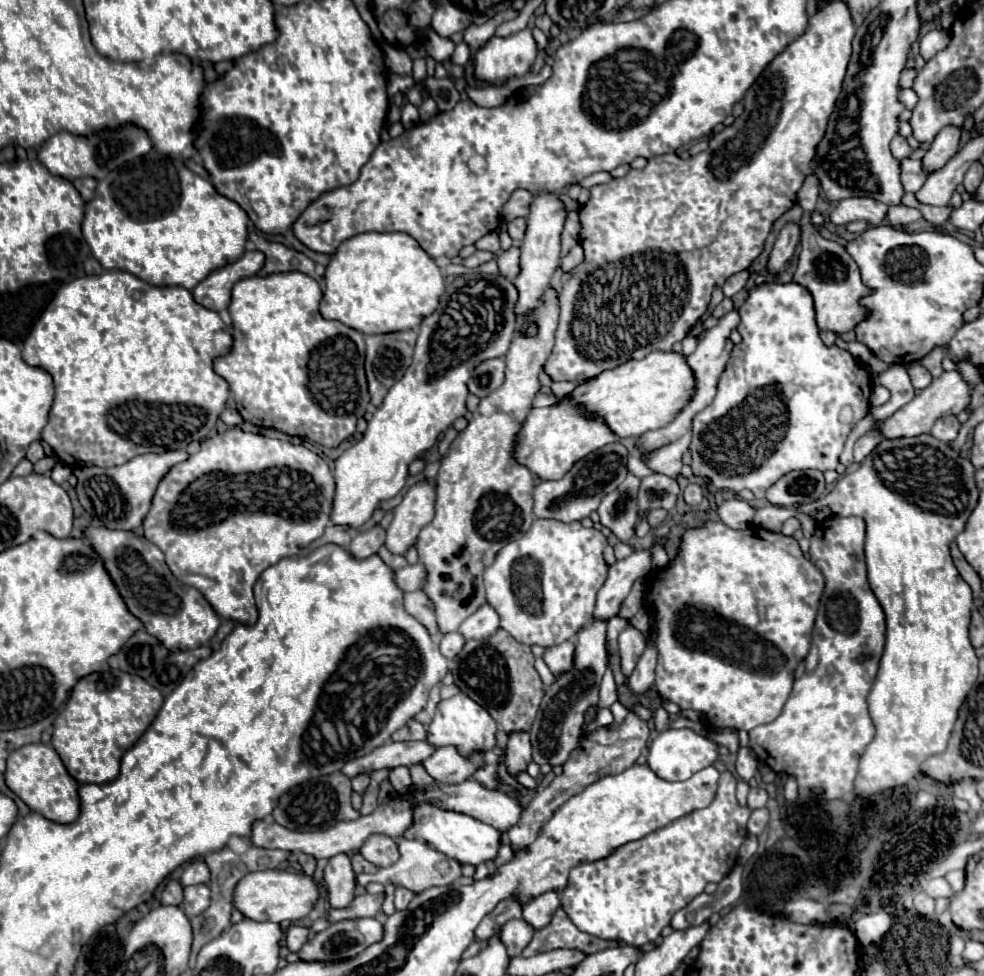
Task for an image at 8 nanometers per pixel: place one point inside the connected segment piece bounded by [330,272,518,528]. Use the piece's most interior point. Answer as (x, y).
(475, 321)

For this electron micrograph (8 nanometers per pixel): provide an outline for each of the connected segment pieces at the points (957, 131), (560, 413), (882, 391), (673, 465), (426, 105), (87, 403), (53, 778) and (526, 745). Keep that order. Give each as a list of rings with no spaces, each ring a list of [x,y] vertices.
[[[944,126],[938,136],[932,142],[932,148],[924,156],[924,168],[926,170],[940,170],[956,152],[960,146],[962,128],[958,126]]]
[[[553,382],[552,392],[559,399],[554,406],[546,408],[532,408],[516,442],[514,456],[520,464],[528,466],[538,478],[542,480],[558,480],[562,478],[576,460],[584,458],[586,454],[620,440],[608,426],[604,418],[588,416],[582,406],[570,404],[570,392],[576,388],[576,382]]]
[[[876,386],[870,394],[870,406],[882,406],[884,402],[888,402],[890,392],[884,386]]]
[[[688,430],[682,438],[678,438],[676,442],[670,442],[670,446],[662,446],[658,450],[650,450],[650,454],[642,454],[640,460],[650,470],[666,474],[670,478],[676,478],[682,468],[682,454],[690,446],[690,438],[692,438],[692,432]]]
[[[426,98],[420,106],[420,120],[422,122],[428,122],[430,118],[434,118],[434,114],[438,114],[438,108],[436,108],[436,102],[432,98]]]
[[[108,270],[108,272],[100,274],[100,276],[76,278],[70,284],[60,286],[54,300],[48,304],[46,312],[40,316],[40,320],[32,328],[30,336],[26,338],[24,350],[22,350],[22,356],[30,366],[44,368],[54,378],[56,396],[54,396],[54,404],[50,408],[48,424],[42,430],[42,440],[46,440],[52,446],[54,454],[70,468],[118,466],[118,464],[124,464],[124,462],[132,460],[138,454],[186,448],[192,440],[204,440],[216,428],[220,412],[224,410],[228,394],[230,394],[228,382],[222,376],[218,376],[214,372],[214,368],[212,368],[214,360],[218,356],[228,354],[230,348],[232,348],[232,334],[230,334],[228,326],[222,322],[220,314],[200,306],[192,298],[192,292],[186,290],[186,288],[180,288],[180,286],[164,286],[164,288],[152,286],[152,284],[148,284],[148,282],[140,280],[138,276],[134,276],[130,272],[124,272],[124,270]]]
[[[28,744],[14,750],[8,756],[8,768],[4,776],[8,788],[18,798],[22,798],[30,810],[42,814],[44,818],[60,824],[70,824],[80,816],[78,782],[68,774],[54,748],[44,744]]]
[[[516,732],[508,736],[508,746],[506,746],[506,772],[512,778],[518,778],[520,772],[528,768],[530,762],[530,738],[526,732]]]

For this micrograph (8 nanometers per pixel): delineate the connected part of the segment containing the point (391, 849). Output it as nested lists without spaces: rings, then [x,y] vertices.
[[[372,834],[370,838],[366,838],[364,846],[360,848],[360,854],[378,868],[392,866],[400,858],[398,838],[390,838],[384,834]]]

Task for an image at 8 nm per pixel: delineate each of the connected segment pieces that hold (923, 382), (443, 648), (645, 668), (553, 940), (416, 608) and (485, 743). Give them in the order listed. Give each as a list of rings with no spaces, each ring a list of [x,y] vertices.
[[[922,364],[912,366],[912,368],[908,370],[908,376],[910,376],[910,380],[912,380],[912,384],[914,384],[916,390],[922,390],[922,388],[926,388],[926,386],[932,382],[930,372],[928,372]]]
[[[450,632],[450,634],[444,634],[438,642],[440,642],[440,652],[448,660],[452,660],[454,656],[460,654],[460,650],[462,650],[462,646],[464,646],[466,640],[464,640],[464,636],[460,632]]]
[[[648,642],[642,658],[638,660],[632,676],[628,678],[628,688],[632,694],[642,696],[654,684],[654,668],[656,668],[656,648]]]
[[[558,908],[554,918],[550,920],[550,924],[544,926],[542,930],[534,932],[534,938],[524,948],[522,956],[528,958],[528,956],[556,950],[556,948],[574,948],[574,950],[582,950],[586,954],[594,954],[596,952],[596,938],[586,932],[580,932],[570,922],[566,912],[562,908]]]
[[[408,592],[404,594],[404,606],[406,610],[420,622],[426,626],[426,630],[436,638],[440,636],[438,632],[438,624],[436,624],[436,614],[434,614],[434,604],[430,602],[430,598],[426,596],[426,592]]]
[[[456,694],[448,700],[440,700],[436,714],[432,718],[432,724],[428,726],[428,742],[434,746],[456,746],[462,754],[470,754],[476,750],[492,750],[496,746],[496,722],[494,718],[482,708],[478,706],[470,696],[466,694]]]

